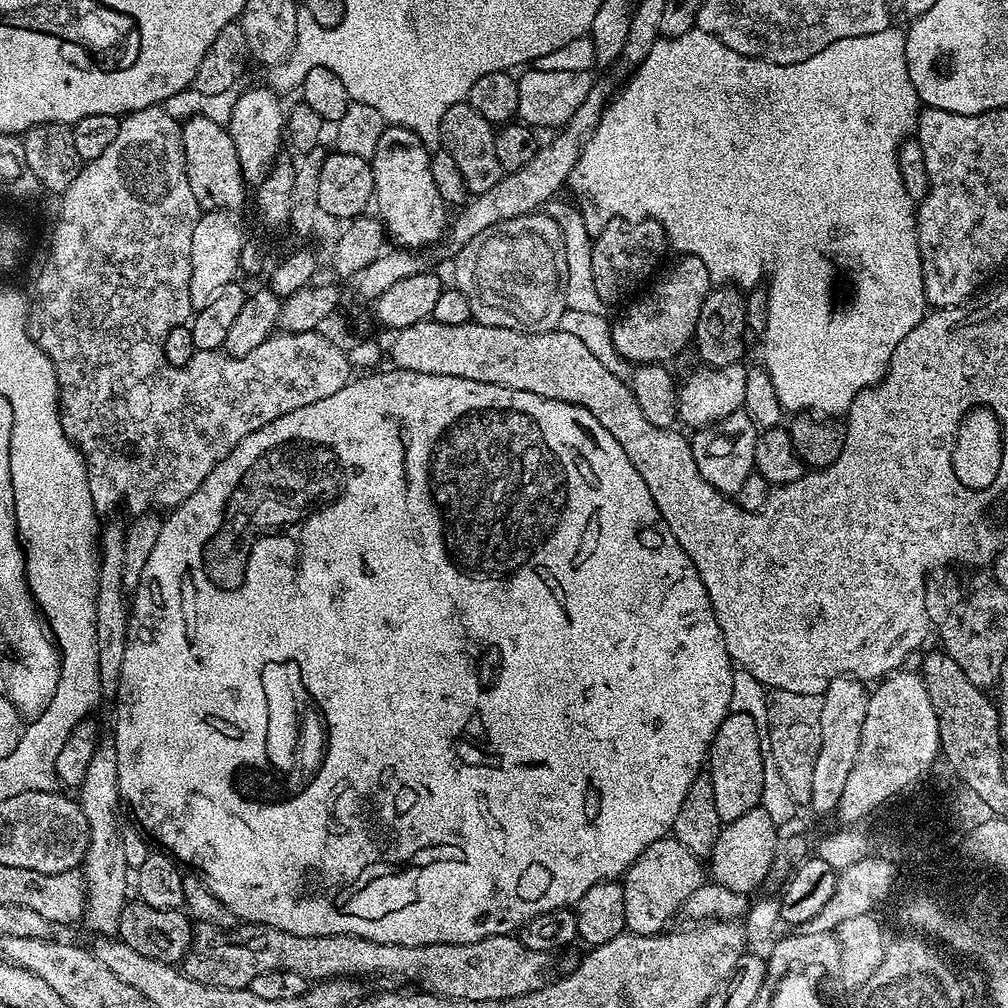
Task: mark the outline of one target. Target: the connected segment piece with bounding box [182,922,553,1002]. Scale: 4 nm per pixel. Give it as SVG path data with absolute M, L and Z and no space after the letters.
M247 922L222 934L218 926L197 923L192 945L182 961L182 971L194 982L231 988L248 987L258 974L266 974L266 970L291 970L294 974L302 974L302 978L309 982L361 978L378 972L382 976L409 980L412 983L409 985L419 991L438 994L442 998L486 1002L537 992L553 975L552 960L547 952L530 950L530 946L523 944L516 934L491 936L465 944L398 946L350 934L286 934L286 930Z

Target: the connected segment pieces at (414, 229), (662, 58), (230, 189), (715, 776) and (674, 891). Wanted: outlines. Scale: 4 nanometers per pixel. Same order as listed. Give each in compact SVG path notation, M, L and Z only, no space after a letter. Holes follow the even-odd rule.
M388 126L382 138L378 138L378 150L374 150L370 161L374 174L374 208L380 211L378 219L393 245L409 250L427 249L443 237L450 223L450 216L444 213L444 199L438 194L438 186L434 186L434 178L430 174L431 161L430 149L418 138L418 134L410 130Z
M889 26L889 27L888 27L888 28L887 28L887 29L886 29L886 30L882 30L882 31L881 31L881 32L879 32L879 33L878 33L878 34L862 34L862 35L861 35L861 36L859 36L859 37L858 37L858 38L842 38L842 39L841 39L841 40L839 40L839 41L838 41L838 42L834 42L834 43L833 43L833 44L831 44L831 45L830 45L830 46L826 46L826 50L818 50L818 54L814 54L814 55L813 55L813 56L811 56L811 57L810 57L810 58L806 58L806 59L805 59L805 60L803 60L803 61L802 61L802 62L794 62L794 63L793 63L793 64L771 64L771 63L770 63L770 61L769 61L769 60L756 60L756 59L755 59L755 58L753 58L753 56L743 56L743 55L742 55L742 54L738 54L738 53L737 53L737 52L735 52L735 51L734 51L734 50L730 50L730 46L726 46L726 45L725 45L725 44L724 44L724 43L722 43L722 41L721 41L721 40L720 40L720 39L718 39L718 38L717 38L717 36L711 36L711 35L710 35L710 34L706 34L706 33L705 33L705 32L703 32L703 30L701 30L701 28L697 28L697 27L695 27L695 28L693 28L693 29L692 29L692 31L691 31L691 32L687 32L687 33L686 33L686 34L682 34L682 35L681 35L681 36L670 36L670 37L667 37L667 38L661 38L661 39L659 39L659 40L657 40L657 42L656 42L656 45L655 45L655 46L654 46L654 47L653 47L653 48L652 48L652 49L651 49L651 50L650 50L650 54L646 54L646 58L645 58L645 59L644 59L644 61L643 61L643 62L641 62L641 63L640 63L640 65L638 65L638 66L637 66L637 67L636 67L636 68L635 68L635 70L634 70L634 71L633 71L633 72L632 72L632 73L631 73L631 75L629 75L629 76L628 76L628 77L627 77L627 79L625 79L625 80L628 80L628 81L626 81L626 82L625 82L625 84L624 84L624 89L622 89L622 90L621 90L621 92L620 92L620 89L619 89L619 91L617 91L617 92L616 92L616 93L615 93L615 95L613 95L613 96L612 96L612 97L611 97L611 99L609 99L609 102L608 102L608 106L607 106L607 108L605 108L605 109L604 109L604 113L603 113L603 114L602 114L602 118L601 118L601 119L600 119L600 121L599 121L599 122L598 122L598 126L597 126L597 127L596 127L596 128L595 128L595 130L593 130L593 131L592 131L592 132L591 132L591 133L590 133L590 134L589 134L589 135L588 135L588 138L587 138L587 140L585 140L585 142L584 142L584 146L583 146L583 148L581 148L581 150L580 150L580 157L579 157L579 158L578 158L578 162L577 162L577 163L576 163L576 165L575 165L575 166L574 166L574 170L573 170L573 171L572 171L572 172L571 172L571 174L569 174L569 175L568 175L568 183L567 183L567 187L568 187L568 188L569 188L569 189L571 189L571 188L572 188L572 192L573 192L573 194L574 194L574 195L576 195L576 204L577 204L577 206L578 206L578 207L580 207L580 216L581 216L581 218L582 218L582 219L584 219L584 228L585 228L585 230L586 230L586 231L588 231L588 232L589 232L589 234L595 234L595 233L598 233L598 232L601 232L601 231L602 231L602 229L604 229L604 228L605 228L605 226L606 226L606 225L607 225L607 224L609 224L609 222L611 222L611 220L615 220L615 219L617 219L617 220L631 220L631 221L633 221L633 222L635 222L635 221L638 221L638 220L656 220L656 221L658 221L658 223L660 223L660 224L661 224L661 226L663 226L663 228L664 228L664 231L665 231L665 233L666 233L666 235L667 235L667 238L668 238L668 243L669 243L669 245L671 245L671 247L672 247L672 248L673 248L673 249L674 249L674 248L675 248L675 247L676 247L676 248L677 248L677 250L678 250L678 251L677 251L677 253L680 253L680 254L683 254L683 255L686 255L686 256L697 256L697 257L698 257L698 258L702 258L702 262L703 262L703 263L704 263L704 265L705 265L705 266L706 266L706 270L707 270L707 271L708 271L708 273L709 273L709 274L710 274L710 278L711 278L711 279L712 279L712 283L713 283L713 285L716 285L716 286L735 286L735 287L736 287L736 288L737 288L737 289L740 289L740 290L751 290L751 289L754 289L754 288L756 288L756 287L757 287L757 285L759 285L759 284L760 284L760 283L761 283L761 281L763 281L763 280L760 280L760 279L762 279L762 278L763 278L763 276L764 276L764 275L768 275L768 281L766 281L766 287L767 287L767 290L768 290L768 313L767 313L767 314L766 314L766 330L765 330L765 332L764 332L764 335L763 335L763 337L762 337L762 343L764 343L764 364L762 364L762 368L763 368L763 371L765 371L765 372L767 372L767 374L768 374L768 377L769 377L769 378L770 378L770 382L771 382L771 383L772 383L772 385L773 385L773 386L774 386L774 394L775 394L775 395L776 395L776 397L777 397L777 398L778 398L778 402L779 402L779 403L780 403L780 407L781 407L781 409L783 409L783 411L784 411L784 412L785 412L785 413L788 413L788 414L799 414L799 413L801 413L801 412L811 412L811 413L813 413L813 414L819 414L819 415L820 415L820 416L821 416L821 417L824 417L824 418L840 418L840 417L843 417L843 416L844 416L844 415L845 415L845 413L847 413L847 411L848 411L848 408L849 408L849 407L850 407L850 406L851 406L851 405L852 405L852 400L853 400L853 399L854 399L854 398L855 398L855 396L856 396L856 395L858 395L858 393L860 393L860 392L861 392L861 391L862 391L862 390L866 390L866 389L867 389L867 388L874 388L874 387L876 387L876 385L877 385L877 384L879 384L879 382L880 382L880 380L881 380L881 379L882 379L882 377L883 377L883 376L884 376L884 372L885 372L885 371L886 371L886 369L887 369L887 368L888 368L888 363L889 363L889 362L890 362L890 358L891 358L891 357L892 357L892 355L893 355L893 354L894 354L894 350L898 350L898 342L902 342L902 338L906 338L906 334L910 334L910 330L914 330L914 326L918 326L918 322L922 322L922 321L923 321L923 320L924 320L924 318L925 318L925 315L926 315L926 309L927 309L927 308L928 308L928 307L929 307L929 302L928 302L928 299L927 299L927 298L926 298L926 294L925 294L925 293L924 293L924 283L923 283L923 282L922 282L922 262L921 262L921 261L920 261L920 247L919 247L919 246L918 246L918 238L917 238L917 237L916 237L916 210L917 210L917 205L916 205L916 204L915 204L915 203L914 203L914 202L913 202L913 200L912 200L912 199L911 199L911 198L910 198L910 194L906 194L906 190L905 190L905 189L904 189L904 187L902 187L902 174L901 174L901 173L900 173L900 171L899 171L899 170L898 170L898 150L899 150L899 149L900 149L900 143L901 143L901 142L903 142L903 141L904 141L904 140L906 140L906 139L909 139L909 137L911 137L911 136L912 136L912 135L913 135L913 133L915 133L915 130L916 130L916 121L917 121L917 120L919 120L919 119L920 119L920 113L921 113L921 111L922 111L922 105L921 105L921 102L920 102L920 99L919 99L919 98L918 98L918 94L917 94L917 93L916 93L916 91L915 91L915 90L914 90L914 86L913 86L913 85L912 85L912 83L911 83L911 82L910 82L910 74L909 74L909 73L908 73L908 67L907 67L907 66L906 66L906 32L905 32L905 29L904 29L904 28L903 28L903 27L901 27L901 28L896 28L896 26ZM836 256L840 256L840 257L841 257L841 258L842 258L842 264L848 264L848 268L852 268L852 269L854 269L854 271L852 271L852 276L856 276L856 300L855 300L855 301L854 301L854 303L853 303L853 304L851 304L851 306L850 306L850 307L848 307L848 308L844 308L844 313L843 313L843 314L842 314L842 313L840 313L840 312L839 312L839 311L838 311L838 310L837 310L837 312L832 312L832 311L830 311L830 309L828 309L828 276L832 276L832 260L833 260L833 258L835 258L835 257L836 257Z
M192 116L183 121L182 146L185 148L186 175L194 196L204 210L236 210L244 204L246 181L227 127L210 122L205 116Z
M729 711L714 734L706 761L714 786L714 806L718 806L721 825L730 824L747 811L761 807L760 799L764 796L764 758L766 762L761 725L747 714Z
M673 836L652 842L622 878L625 929L639 936L659 935L667 927L666 922L683 907L686 898L705 883L701 864L701 859Z

